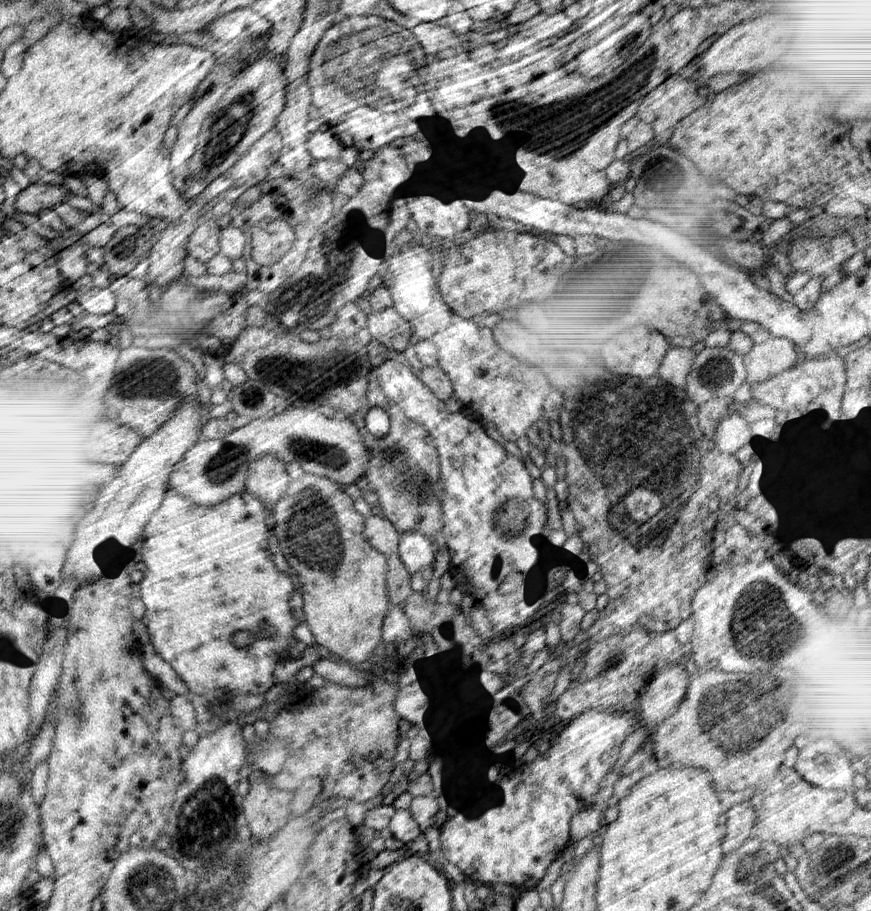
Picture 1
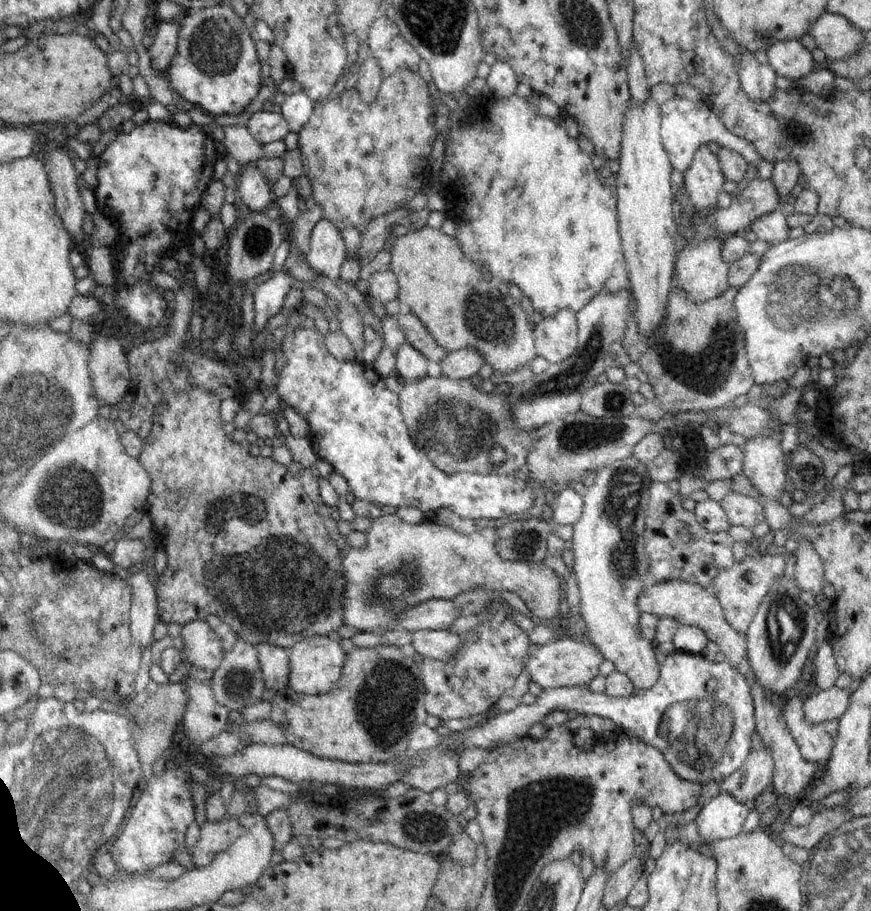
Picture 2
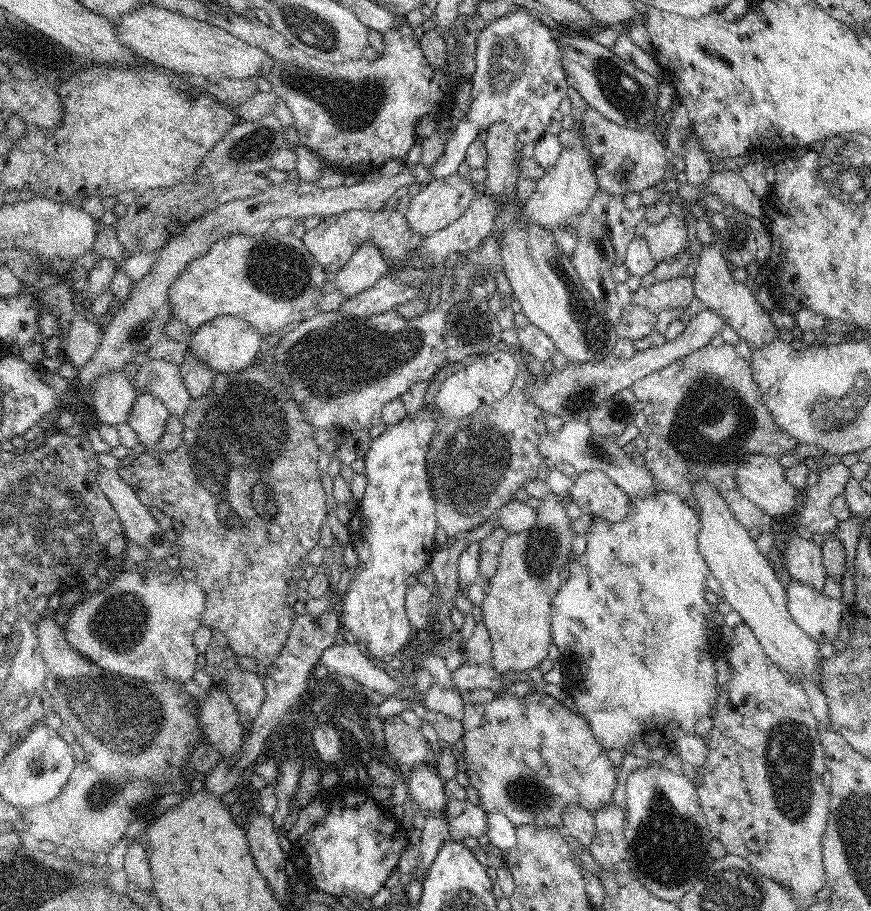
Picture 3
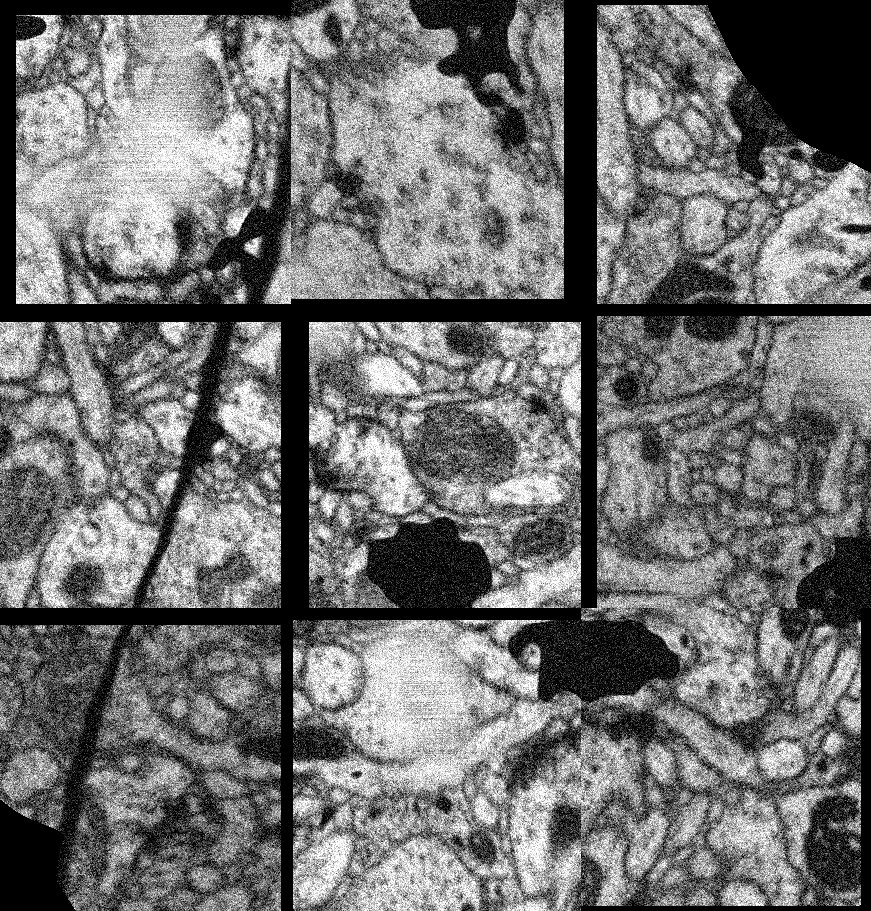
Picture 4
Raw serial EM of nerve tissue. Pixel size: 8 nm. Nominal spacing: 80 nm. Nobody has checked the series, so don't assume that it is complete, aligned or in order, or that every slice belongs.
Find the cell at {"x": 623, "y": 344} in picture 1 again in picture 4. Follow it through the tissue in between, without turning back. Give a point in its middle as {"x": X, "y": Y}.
{"x": 334, "y": 673}

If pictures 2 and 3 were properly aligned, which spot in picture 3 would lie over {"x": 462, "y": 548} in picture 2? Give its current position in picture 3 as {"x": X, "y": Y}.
{"x": 423, "y": 350}

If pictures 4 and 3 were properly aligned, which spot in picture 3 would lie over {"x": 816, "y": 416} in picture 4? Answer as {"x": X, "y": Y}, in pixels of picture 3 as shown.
{"x": 737, "y": 255}

